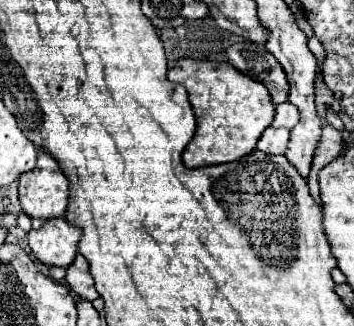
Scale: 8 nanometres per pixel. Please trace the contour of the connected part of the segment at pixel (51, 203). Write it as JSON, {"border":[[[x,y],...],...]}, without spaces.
{"border":[[[39,149],[37,167],[19,177],[19,201],[31,219],[65,217],[69,201],[69,181],[59,165]]]}

